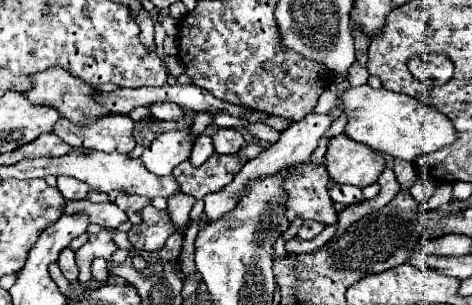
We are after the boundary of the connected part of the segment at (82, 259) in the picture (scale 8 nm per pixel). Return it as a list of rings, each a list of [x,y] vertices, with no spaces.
[[[101,230],[99,234],[89,236],[89,240],[75,252],[75,260],[77,260],[77,266],[81,270],[79,282],[85,284],[85,282],[91,280],[91,262],[95,258],[105,258],[107,262],[111,262],[111,254],[115,250],[117,250],[117,246],[111,238],[111,232]]]

